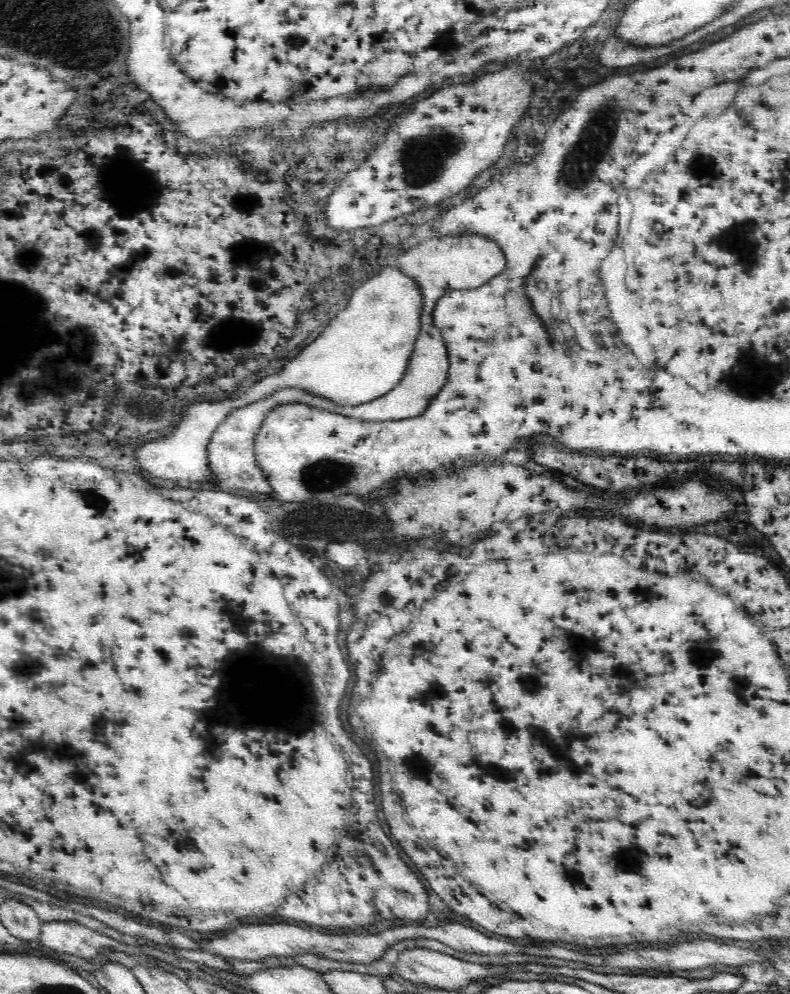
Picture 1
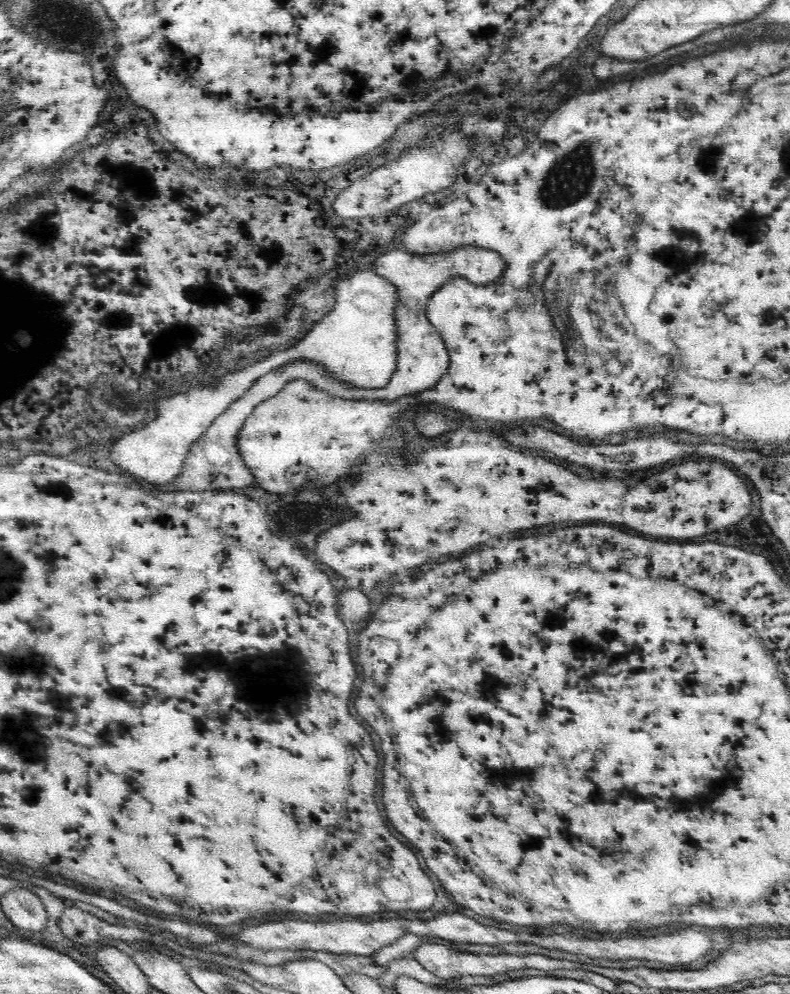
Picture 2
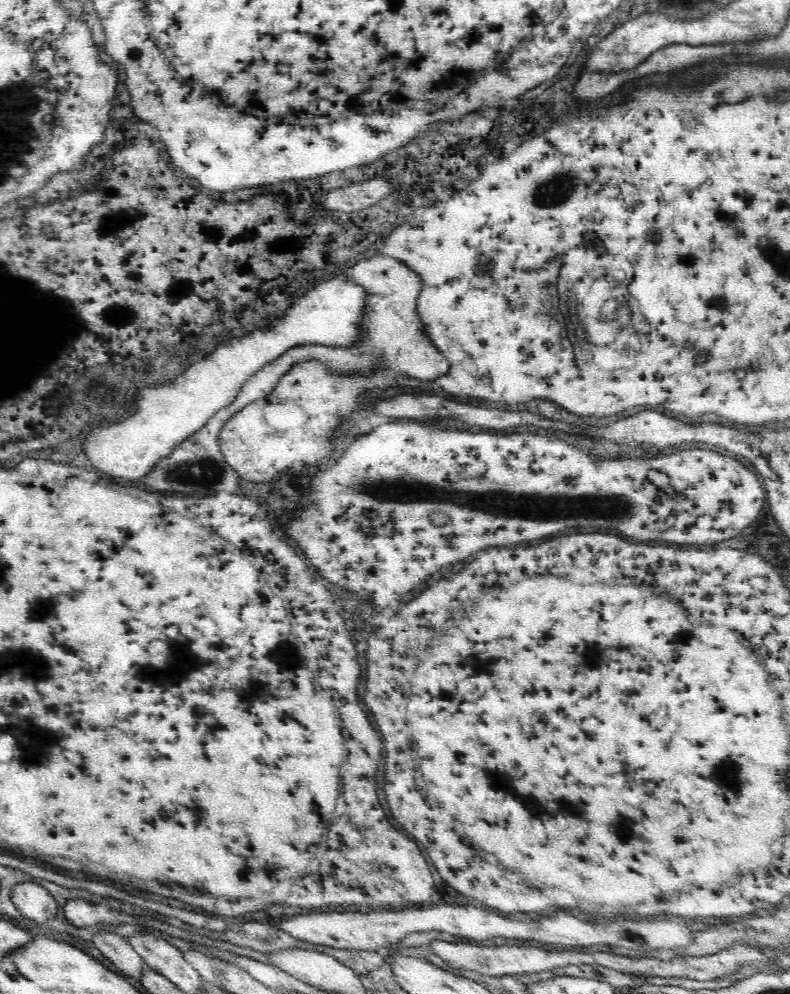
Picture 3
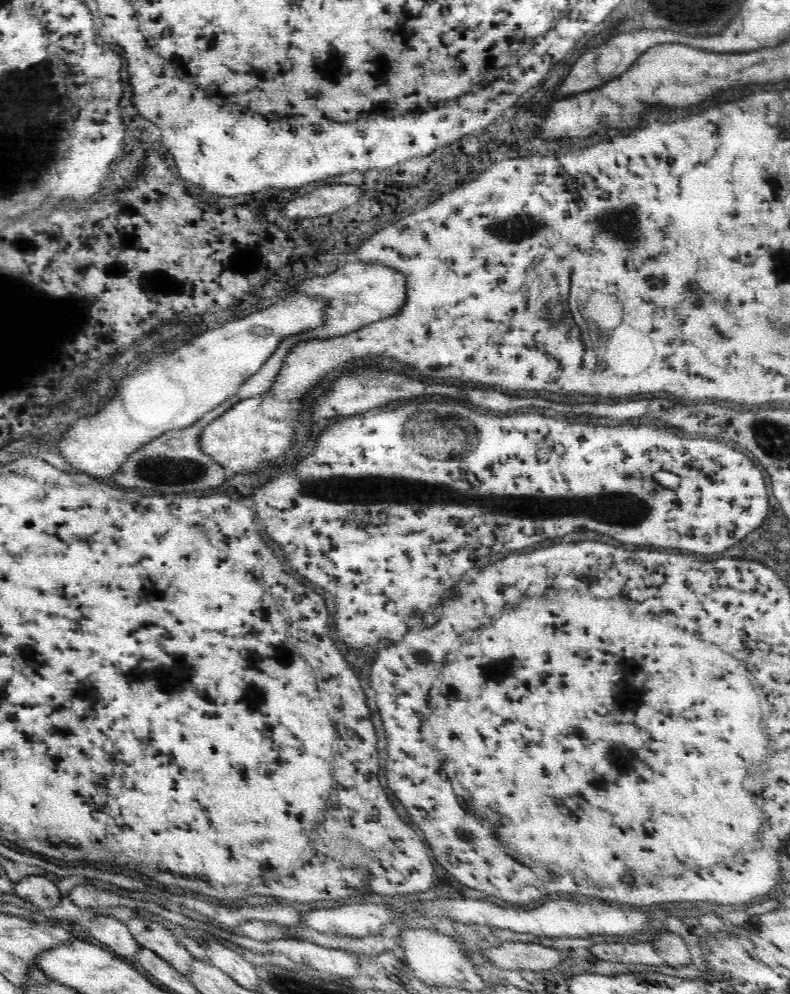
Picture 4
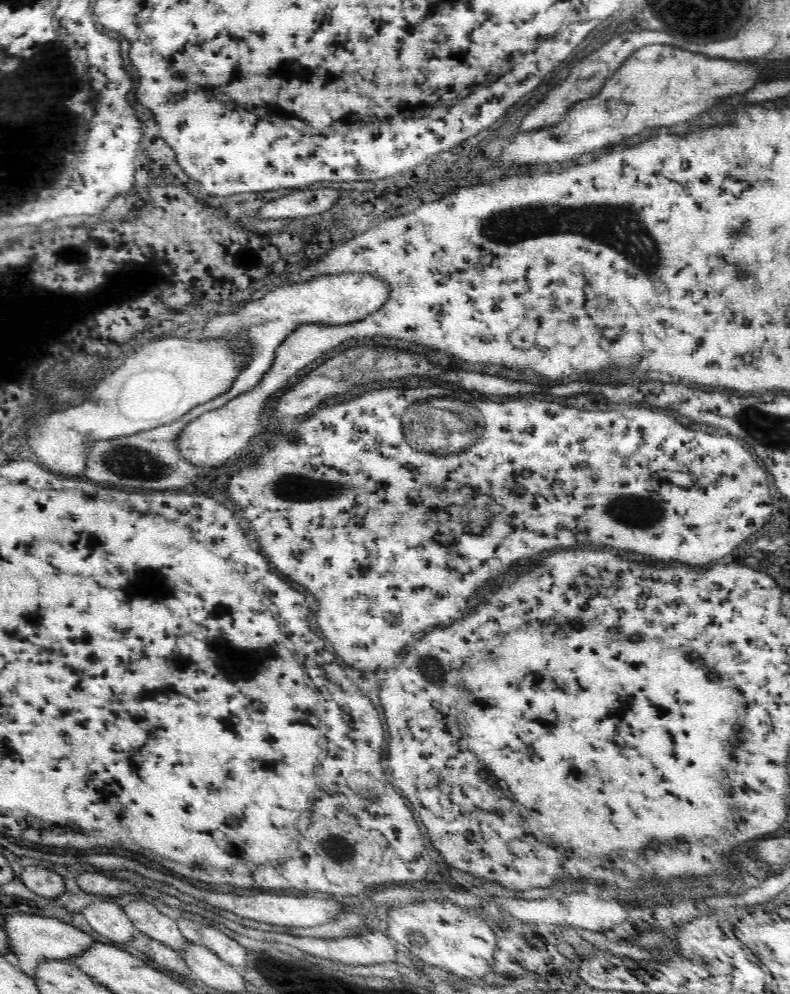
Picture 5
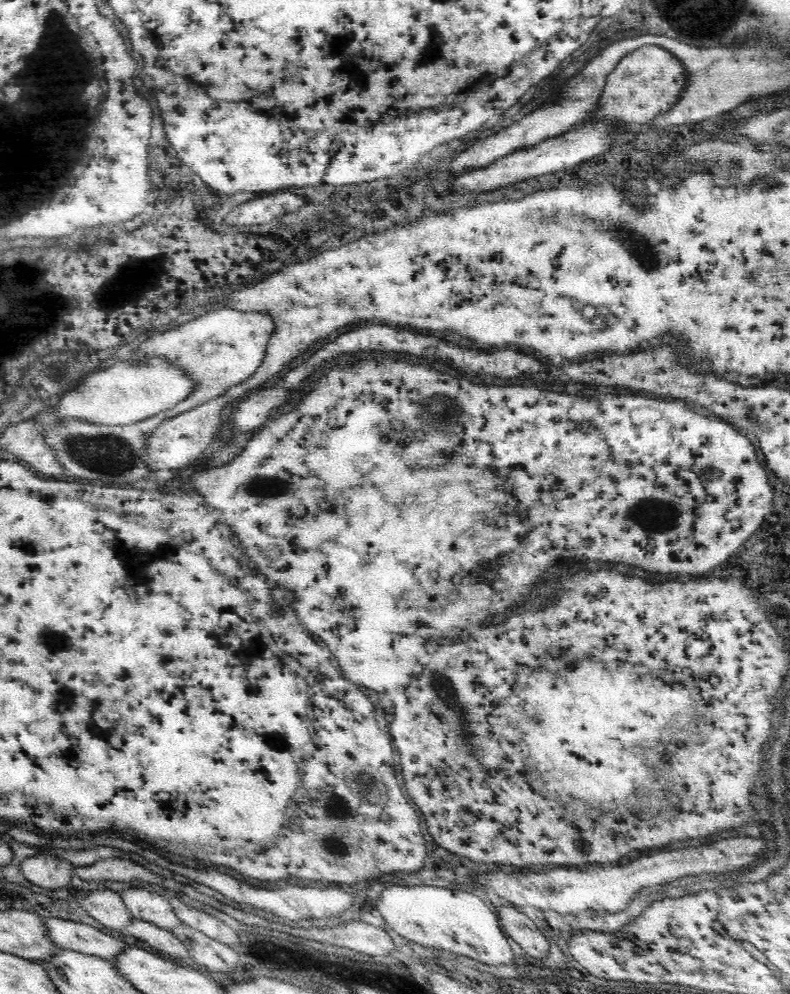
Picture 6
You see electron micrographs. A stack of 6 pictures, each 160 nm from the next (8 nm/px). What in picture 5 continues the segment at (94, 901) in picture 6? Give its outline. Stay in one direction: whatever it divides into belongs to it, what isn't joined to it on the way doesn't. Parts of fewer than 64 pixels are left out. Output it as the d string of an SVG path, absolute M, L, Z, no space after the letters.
M103 900L86 908L83 915L94 931L115 946L130 944L140 934L125 911L112 900Z

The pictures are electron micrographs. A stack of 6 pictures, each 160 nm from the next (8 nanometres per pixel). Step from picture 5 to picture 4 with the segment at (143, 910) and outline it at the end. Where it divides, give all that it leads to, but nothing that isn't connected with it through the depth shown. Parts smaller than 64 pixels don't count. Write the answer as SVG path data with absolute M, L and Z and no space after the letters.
M140 918L131 919L127 923L127 928L142 948L148 948L177 972L189 978L195 959L170 930L162 928L152 920Z

